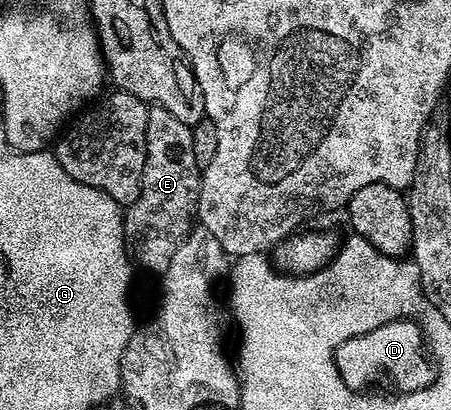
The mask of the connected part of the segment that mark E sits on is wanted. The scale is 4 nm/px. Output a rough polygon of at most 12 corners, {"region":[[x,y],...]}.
{"region":[[150,107],[141,193],[124,209],[136,267],[160,274],[195,227],[192,127]]}

